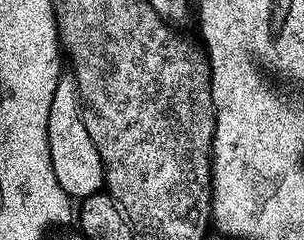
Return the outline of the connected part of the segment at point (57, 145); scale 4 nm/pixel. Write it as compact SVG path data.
M62 75L57 80L55 99L51 99L51 115L47 115L47 143L55 179L59 179L59 187L63 187L63 191L67 191L67 195L71 199L84 199L92 193L98 193L105 183L105 165L101 162L101 156L95 143L91 143L91 135L87 135L85 120L81 117L82 108L81 98L77 95L76 81L72 76Z

